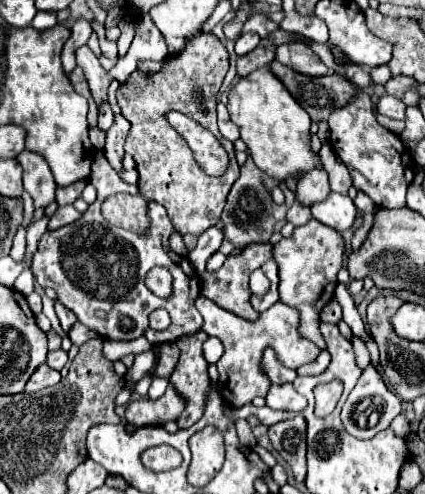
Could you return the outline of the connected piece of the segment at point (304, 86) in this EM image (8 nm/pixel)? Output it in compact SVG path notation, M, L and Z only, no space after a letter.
M273 61L269 67L315 123L327 121L331 115L331 107L333 111L345 107L357 91L357 87L341 73L307 77L293 69L285 69L285 65L281 65L279 61Z

